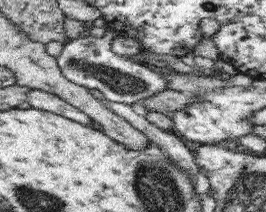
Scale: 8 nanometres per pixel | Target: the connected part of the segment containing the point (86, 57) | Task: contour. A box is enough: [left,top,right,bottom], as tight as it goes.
[58,30,168,104]

